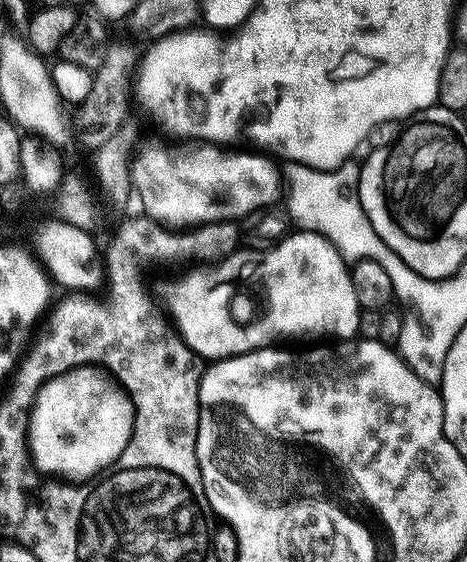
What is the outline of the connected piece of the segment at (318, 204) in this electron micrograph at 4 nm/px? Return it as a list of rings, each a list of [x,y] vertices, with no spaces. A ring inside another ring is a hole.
[[[292,163],[287,168],[286,183],[287,186],[289,183],[290,191],[286,193],[286,212],[297,230],[317,233],[320,229],[328,229],[327,241],[345,259],[373,261],[375,257],[392,257],[394,251],[390,251],[390,247],[386,247],[386,243],[375,233],[366,211],[356,209],[352,201],[344,201],[348,193],[332,193],[332,189],[352,189],[352,177],[348,177],[348,173],[336,171],[336,177],[316,177],[316,169],[308,165]],[[320,189],[324,189],[324,193],[320,193]]]

